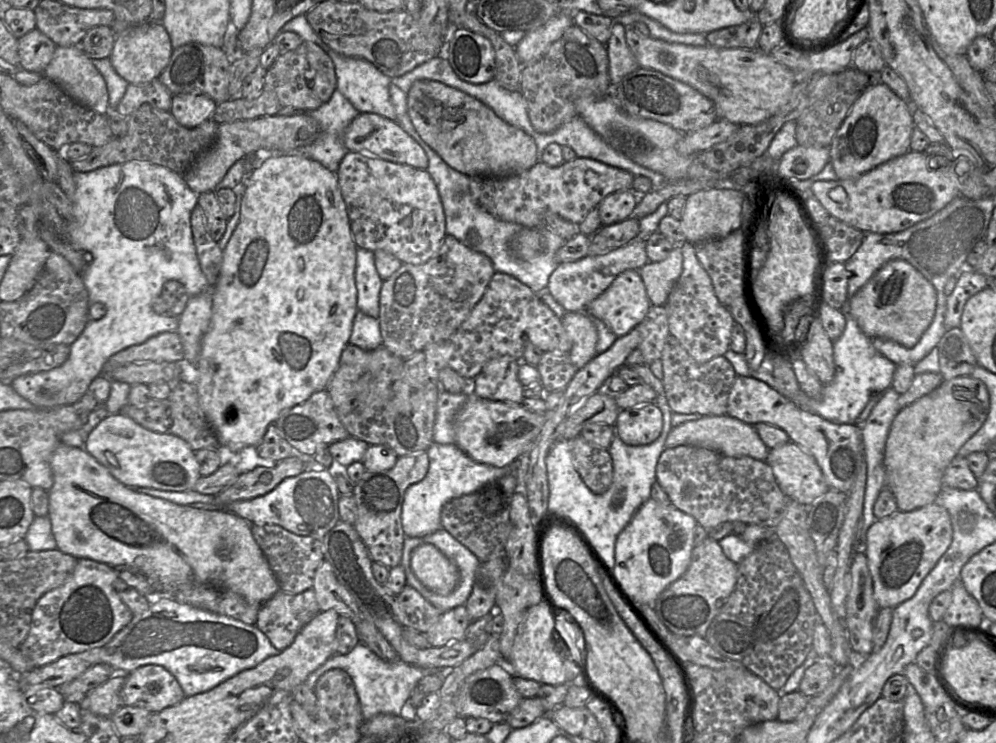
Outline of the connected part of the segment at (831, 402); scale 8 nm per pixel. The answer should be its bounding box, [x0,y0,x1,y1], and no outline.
[790,305,897,424]

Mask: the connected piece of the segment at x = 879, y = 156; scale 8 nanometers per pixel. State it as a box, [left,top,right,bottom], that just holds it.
[830,84,913,180]

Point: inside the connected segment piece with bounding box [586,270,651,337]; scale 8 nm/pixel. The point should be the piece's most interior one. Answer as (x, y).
(623, 305)

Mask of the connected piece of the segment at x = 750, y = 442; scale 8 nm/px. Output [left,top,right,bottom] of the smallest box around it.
[665,414,770,461]

